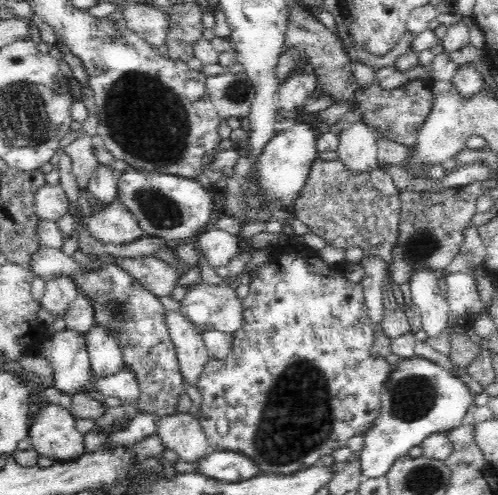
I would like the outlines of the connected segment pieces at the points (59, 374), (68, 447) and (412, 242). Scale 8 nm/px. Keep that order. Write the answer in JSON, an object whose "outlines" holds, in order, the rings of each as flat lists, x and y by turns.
{"outlines":[[[56,332,42,342,40,354,52,368,54,388,64,396,82,392,84,384,93,377,85,339,78,333]],[[49,404,46,408,30,410,27,440,38,456,46,456,53,461,74,461,84,454,84,435,76,429,76,419,67,408]],[[478,181,462,188,444,188,436,193,402,191,398,194,400,230,392,250,392,262,387,266,398,284,410,284,419,271,440,274,452,263,462,249,466,230,477,212,477,199,482,193,481,181]]]}

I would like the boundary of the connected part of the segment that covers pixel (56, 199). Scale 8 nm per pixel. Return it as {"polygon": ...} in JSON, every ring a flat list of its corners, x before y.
{"polygon":[[45,184,35,194,34,207,39,220,56,222,68,214,70,203,61,185]]}

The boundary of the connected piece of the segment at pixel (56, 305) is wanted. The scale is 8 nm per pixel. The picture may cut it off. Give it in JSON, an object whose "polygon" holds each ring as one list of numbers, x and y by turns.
{"polygon":[[70,279,45,280,45,292,41,298,41,305,55,320,66,316,68,308,76,300,77,288]]}

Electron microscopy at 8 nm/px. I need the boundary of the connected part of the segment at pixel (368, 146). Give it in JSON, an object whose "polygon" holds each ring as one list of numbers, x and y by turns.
{"polygon":[[360,121,339,133,338,160,348,172,371,173,378,169,376,134]]}

